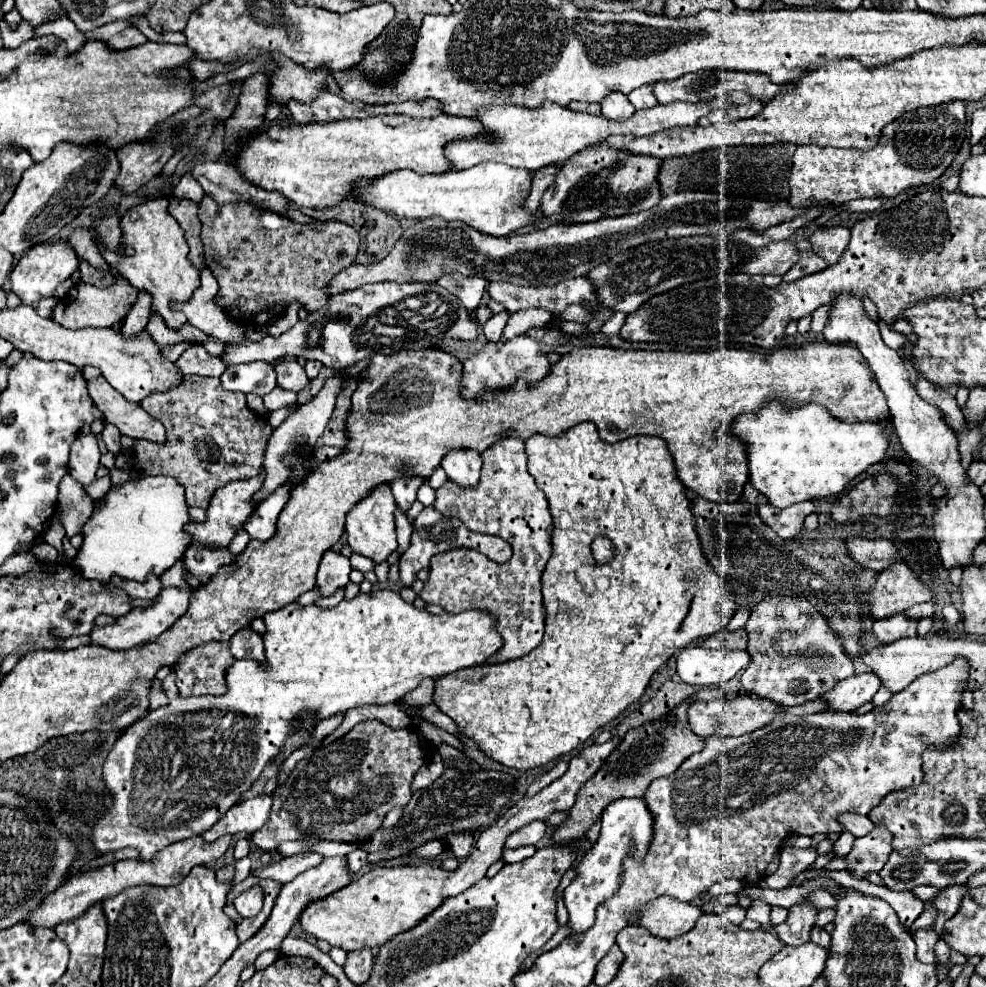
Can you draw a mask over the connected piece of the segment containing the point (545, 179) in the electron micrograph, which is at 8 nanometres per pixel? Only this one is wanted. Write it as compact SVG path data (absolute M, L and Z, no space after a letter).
M545 166L543 170L535 172L531 194L525 203L528 210L536 210L539 207L540 199L547 186L551 186L551 182L555 180L555 174L557 174L557 166Z

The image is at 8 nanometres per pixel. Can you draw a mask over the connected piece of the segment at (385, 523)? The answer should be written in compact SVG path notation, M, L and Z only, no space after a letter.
M377 486L367 500L353 506L347 514L347 542L355 554L371 558L375 564L387 560L389 554L397 550L397 532L395 532L395 500L391 498L389 486Z

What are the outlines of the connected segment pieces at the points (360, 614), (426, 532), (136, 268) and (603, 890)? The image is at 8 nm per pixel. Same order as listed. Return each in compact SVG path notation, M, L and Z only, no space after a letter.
M377 590L377 592L369 592L369 594L359 594L353 600L343 600L339 606L335 606L333 610L319 610L317 606L297 606L295 602L287 604L281 610L269 612L263 616L267 632L263 636L265 640L265 656L267 656L267 664L257 664L253 660L237 660L229 670L227 670L227 686L229 692L221 694L221 696L199 696L199 698L181 698L177 694L177 686L175 686L175 670L171 670L171 674L163 680L163 688L169 696L169 704L157 710L151 710L145 714L145 718L141 718L139 722L135 722L133 726L129 726L121 738L115 742L115 746L111 748L107 760L105 760L105 784L107 788L113 792L113 812L105 814L97 826L93 826L93 844L97 846L99 852L107 854L107 852L115 852L121 848L137 848L141 852L143 860L151 860L155 850L163 850L165 846L177 842L177 840L185 840L191 836L199 836L203 830L207 830L223 812L227 812L227 808L231 808L231 804L237 802L237 798L241 796L241 792L245 792L247 788L251 788L251 784L257 780L257 776L261 774L263 766L267 762L271 762L279 748L285 744L285 740L291 736L291 726L289 722L293 718L297 718L301 712L315 712L317 718L329 718L333 714L339 712L347 712L351 708L359 708L365 704L389 704L389 702L397 702L405 692L413 690L421 680L425 678L437 678L461 668L471 668L471 666L483 666L487 664L487 660L503 646L503 638L501 634L495 630L495 618L483 610L467 610L467 612L459 612L459 614L429 614L427 610L419 610L409 602L403 602L399 598L397 592L393 590Z
M427 506L415 518L415 522L413 522L413 534L411 534L411 546L407 548L407 552L399 560L399 576L401 576L403 584L411 586L411 582L417 578L417 572L423 570L423 568L427 568L429 560L435 554L441 554L441 552L447 552L447 550L453 550L453 548L479 550L481 554L485 554L493 562L505 562L507 558L511 558L511 546L505 540L501 540L497 536L487 536L487 534L471 532L463 522L459 522L455 518L447 518L441 512L437 512L433 506Z
M149 200L145 204L133 206L123 218L123 242L119 244L119 250L133 248L135 254L119 256L119 250L103 250L105 262L117 270L121 278L127 278L131 286L137 290L151 294L151 312L161 316L167 328L181 330L187 322L185 314L171 308L171 302L187 302L191 300L193 292L199 288L199 270L189 262L189 246L183 236L183 228L167 214L169 200Z
M621 798L611 802L601 816L601 836L593 844L593 850L587 852L583 862L579 864L579 876L565 888L565 906L569 912L569 934L579 936L585 934L595 924L595 908L603 898L609 898L615 892L615 886L619 886L619 874L621 874L621 860L629 852L629 836L633 836L633 842L637 846L637 856L641 856L651 840L651 814L641 798Z

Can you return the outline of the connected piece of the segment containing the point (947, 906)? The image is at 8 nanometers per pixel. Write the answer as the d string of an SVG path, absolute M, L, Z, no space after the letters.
M951 886L951 888L945 888L931 904L937 908L937 912L939 912L939 916L937 916L937 920L935 920L935 930L939 930L939 934L941 934L941 930L943 930L943 924L949 920L949 918L953 918L953 914L955 914L955 910L959 910L959 902L961 902L961 898L963 898L963 894L967 892L967 888L965 886Z

